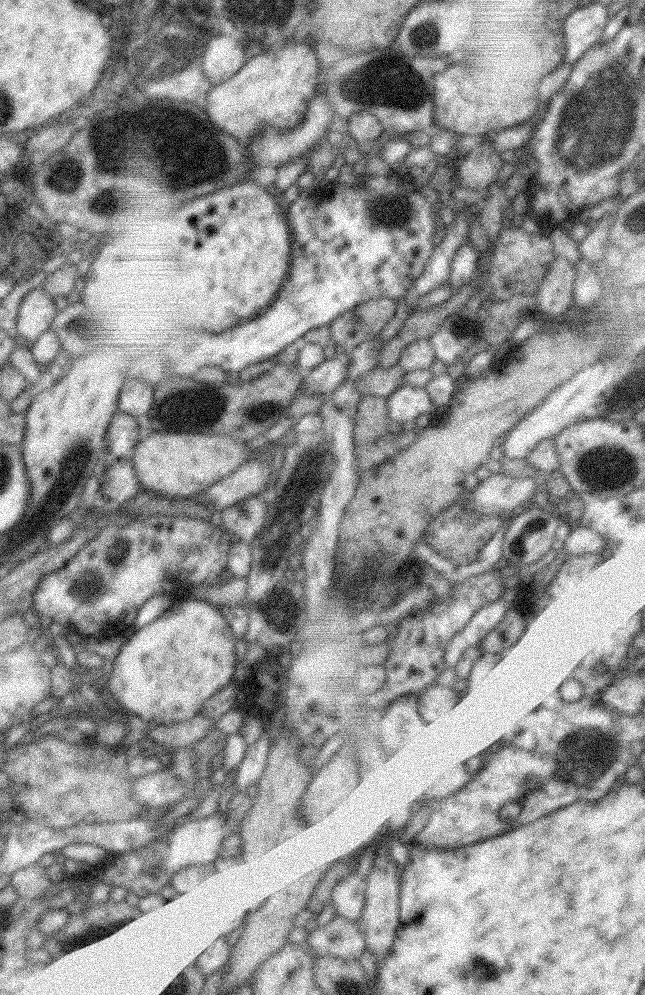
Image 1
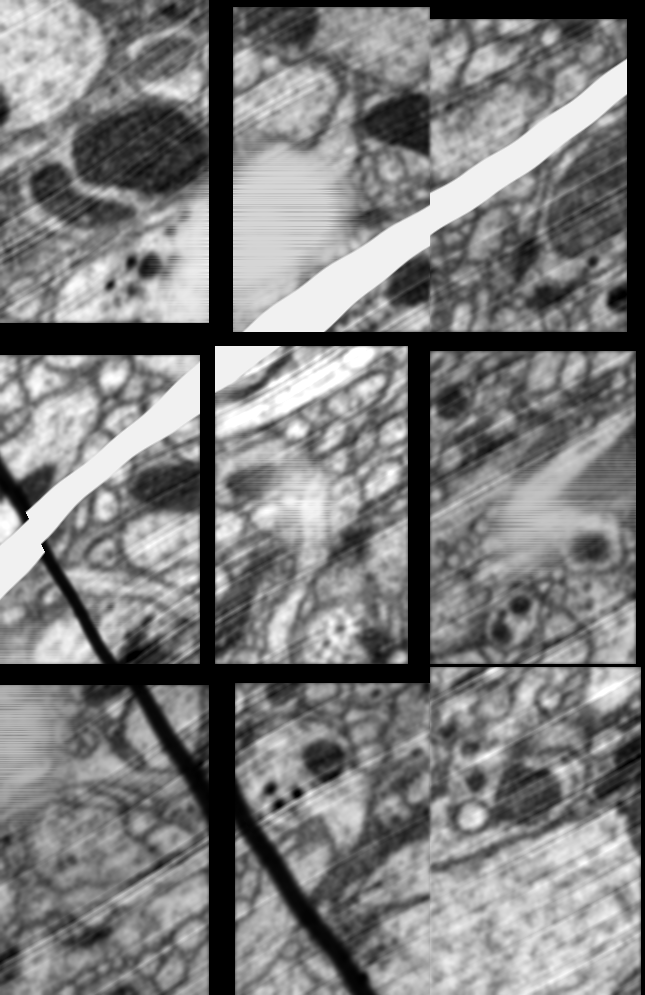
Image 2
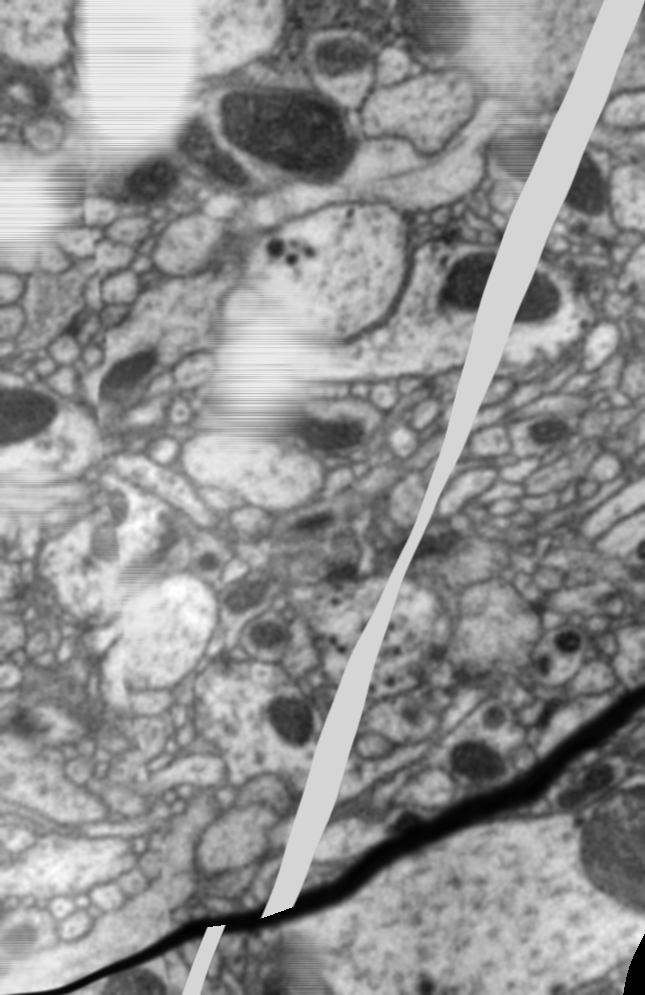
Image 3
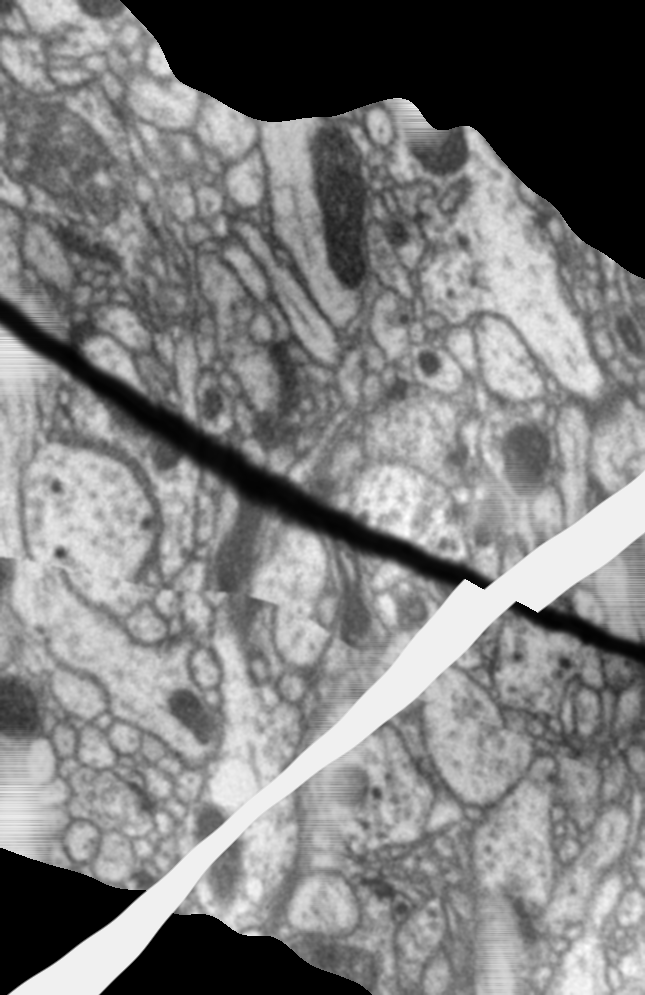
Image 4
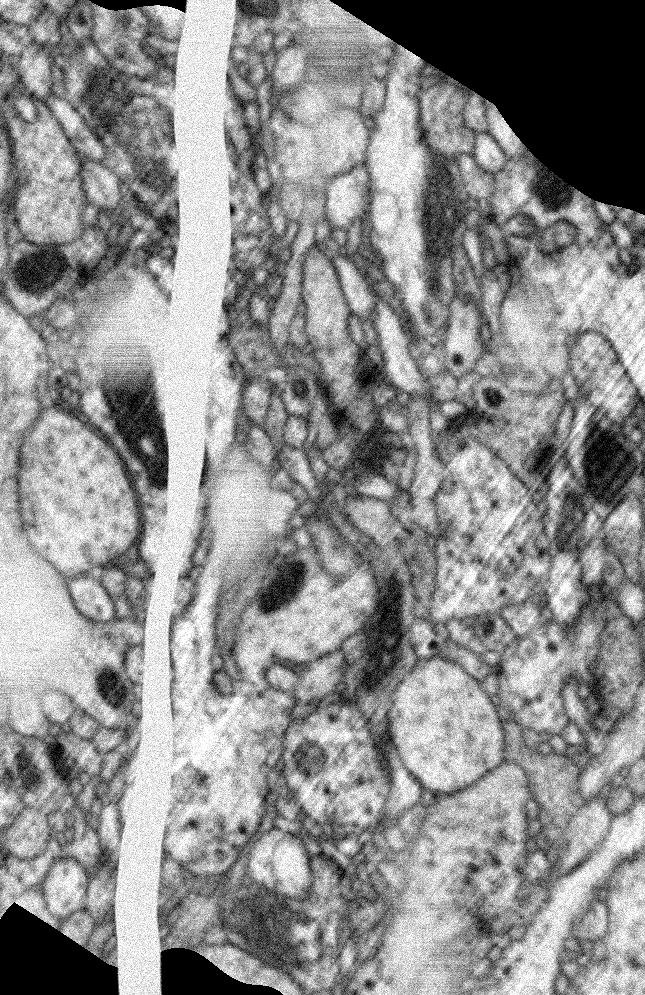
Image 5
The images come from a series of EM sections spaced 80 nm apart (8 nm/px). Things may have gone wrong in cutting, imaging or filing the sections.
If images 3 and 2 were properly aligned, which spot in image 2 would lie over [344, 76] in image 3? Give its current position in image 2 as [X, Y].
[182, 74]

